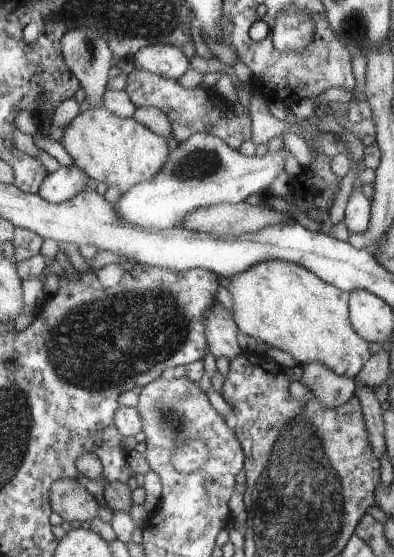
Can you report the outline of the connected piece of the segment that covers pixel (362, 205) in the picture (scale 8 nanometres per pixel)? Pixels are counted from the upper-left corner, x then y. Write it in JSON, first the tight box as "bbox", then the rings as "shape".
{"bbox":[341,191,372,235],"shape":[[[352,191],[345,210],[341,232],[360,233],[367,235],[371,225],[372,201],[365,197],[365,193]]]}

